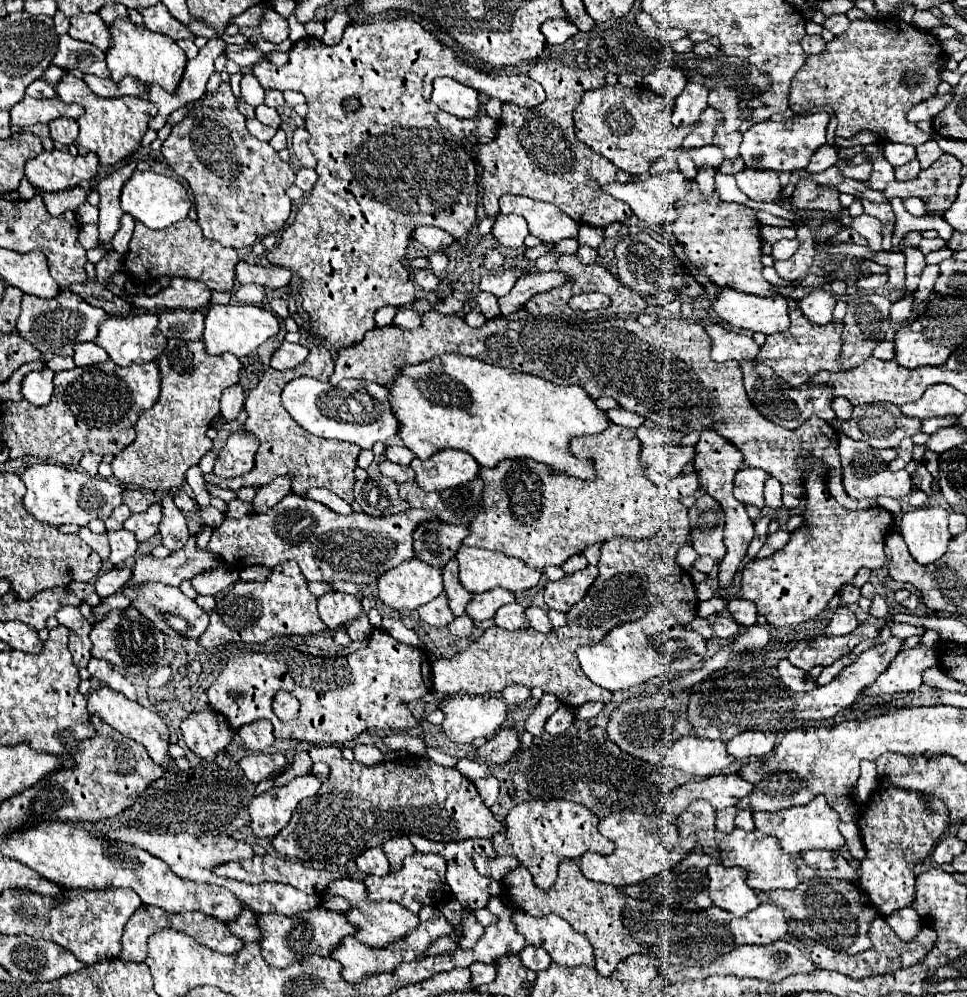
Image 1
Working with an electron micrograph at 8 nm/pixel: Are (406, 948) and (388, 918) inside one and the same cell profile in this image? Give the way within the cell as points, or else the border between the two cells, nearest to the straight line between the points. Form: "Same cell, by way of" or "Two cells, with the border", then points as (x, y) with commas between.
Two cells, with the border (374, 948), (386, 947), (411, 934), (411, 931), (414, 931), (419, 926), (418, 915)

